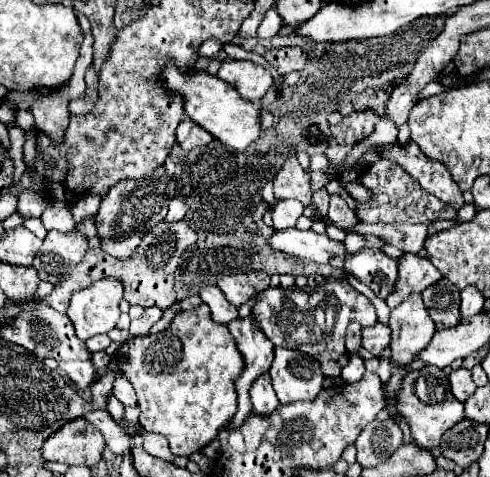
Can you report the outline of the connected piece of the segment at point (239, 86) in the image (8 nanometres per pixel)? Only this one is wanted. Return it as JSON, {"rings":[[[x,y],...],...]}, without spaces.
{"rings":[[[251,60],[223,62],[217,76],[229,82],[241,94],[241,98],[249,98],[249,102],[253,104],[257,104],[273,86],[271,72]]]}

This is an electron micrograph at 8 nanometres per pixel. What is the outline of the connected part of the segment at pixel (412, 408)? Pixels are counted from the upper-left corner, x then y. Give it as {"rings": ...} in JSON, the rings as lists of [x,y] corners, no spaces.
{"rings":[[[427,366],[425,370],[413,370],[411,374],[407,374],[403,388],[397,392],[397,408],[405,416],[413,440],[421,446],[427,446],[429,450],[437,448],[441,436],[449,428],[453,428],[455,422],[461,422],[465,418],[463,404],[453,396],[447,376],[435,366]]]}

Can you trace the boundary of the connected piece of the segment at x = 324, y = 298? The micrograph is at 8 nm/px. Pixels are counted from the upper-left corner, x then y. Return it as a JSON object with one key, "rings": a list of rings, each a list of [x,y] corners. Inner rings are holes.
{"rings":[[[325,278],[317,288],[267,288],[259,294],[253,318],[257,328],[265,332],[275,346],[301,350],[317,358],[323,374],[337,378],[349,362],[349,354],[345,350],[347,326],[351,322],[373,326],[377,314],[371,300],[357,292],[349,282],[341,282],[341,278]]]}

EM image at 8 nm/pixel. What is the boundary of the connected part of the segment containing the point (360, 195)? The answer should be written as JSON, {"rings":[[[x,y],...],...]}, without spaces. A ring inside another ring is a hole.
{"rings":[[[349,182],[349,184],[347,184],[347,192],[349,192],[353,198],[357,198],[357,200],[369,200],[369,198],[371,198],[371,192],[365,190],[359,182]]]}

